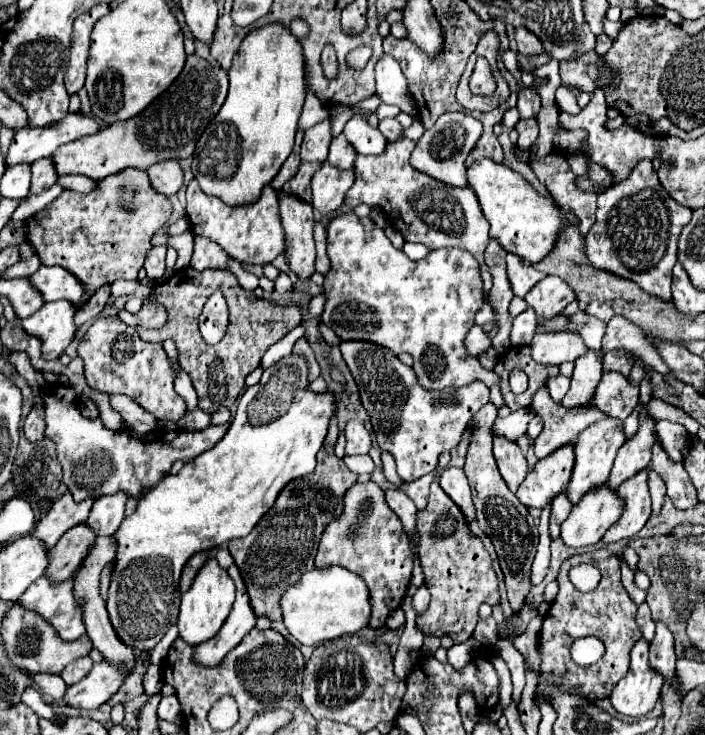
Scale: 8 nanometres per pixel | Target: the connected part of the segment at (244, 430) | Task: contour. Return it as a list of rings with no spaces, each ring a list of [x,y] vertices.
[[[294,355],[266,369],[260,383],[248,387],[240,397],[236,421],[232,419],[224,439],[216,443],[216,447],[186,463],[180,473],[166,475],[156,487],[148,491],[148,495],[144,495],[144,499],[138,499],[136,511],[130,517],[124,517],[118,531],[112,535],[116,541],[116,557],[106,599],[110,623],[124,645],[138,653],[152,651],[156,643],[166,635],[168,627],[178,619],[178,587],[184,563],[196,553],[216,549],[232,539],[248,535],[248,531],[252,531],[268,507],[272,507],[284,483],[314,471],[316,453],[324,443],[328,421],[336,409],[336,403],[332,393],[316,395],[308,391],[306,373],[306,361]]]

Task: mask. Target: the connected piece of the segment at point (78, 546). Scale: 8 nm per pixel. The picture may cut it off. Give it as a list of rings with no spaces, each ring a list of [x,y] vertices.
[[[82,523],[80,527],[72,527],[72,531],[64,533],[56,547],[48,551],[48,567],[44,571],[44,577],[48,577],[54,583],[66,581],[72,577],[72,573],[80,567],[84,561],[88,547],[92,545],[92,531],[86,529]]]

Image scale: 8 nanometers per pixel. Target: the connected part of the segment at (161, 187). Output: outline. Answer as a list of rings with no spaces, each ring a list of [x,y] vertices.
[[[174,159],[154,163],[152,167],[146,169],[146,173],[150,179],[150,187],[156,193],[162,193],[166,197],[176,195],[178,189],[182,187],[182,169],[180,169],[178,161],[174,161]]]

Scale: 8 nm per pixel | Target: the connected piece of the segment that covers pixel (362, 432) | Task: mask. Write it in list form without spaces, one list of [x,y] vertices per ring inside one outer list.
[[[350,419],[350,421],[346,423],[344,433],[346,433],[346,439],[348,439],[346,455],[360,455],[360,453],[368,453],[368,451],[370,451],[372,437],[370,437],[368,429],[362,425],[362,421]]]

